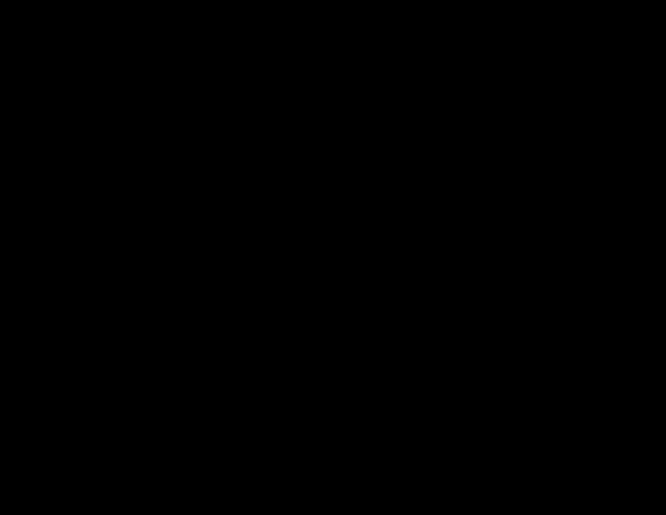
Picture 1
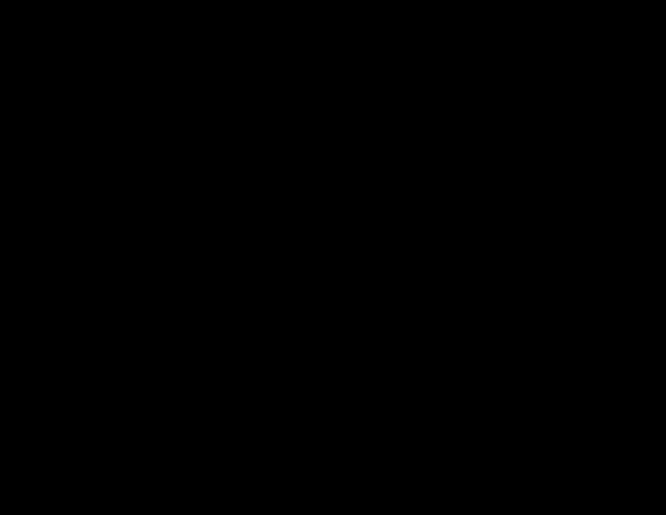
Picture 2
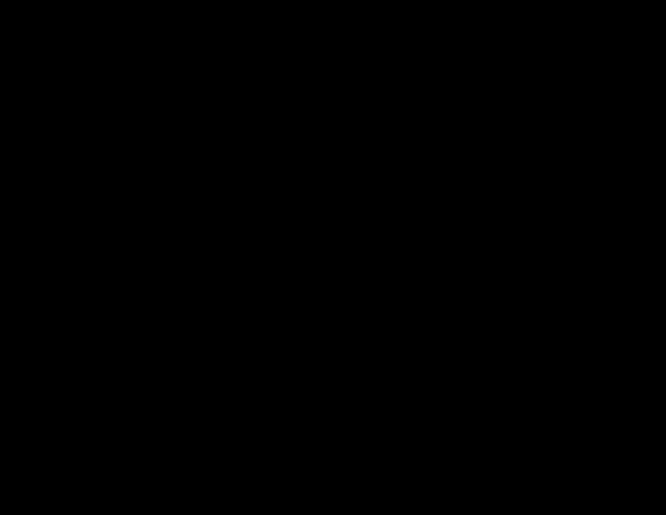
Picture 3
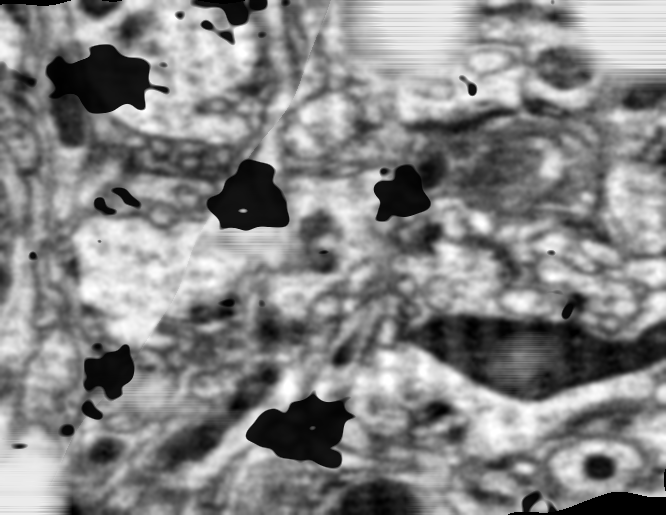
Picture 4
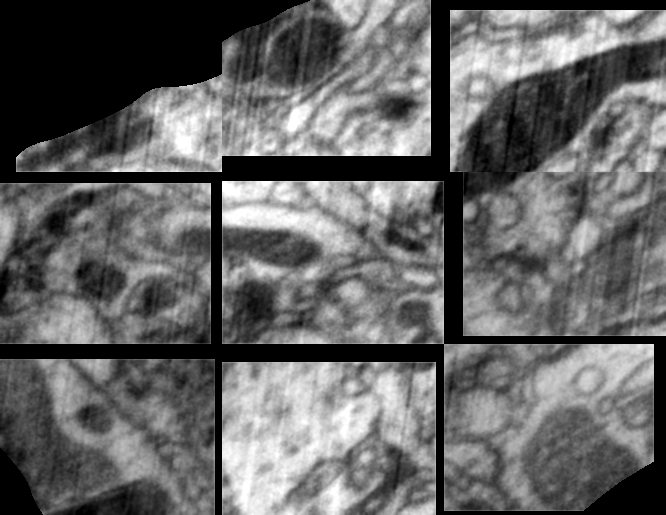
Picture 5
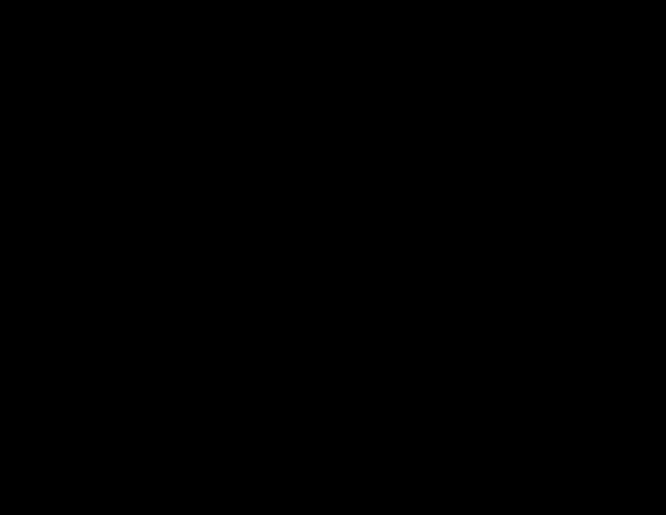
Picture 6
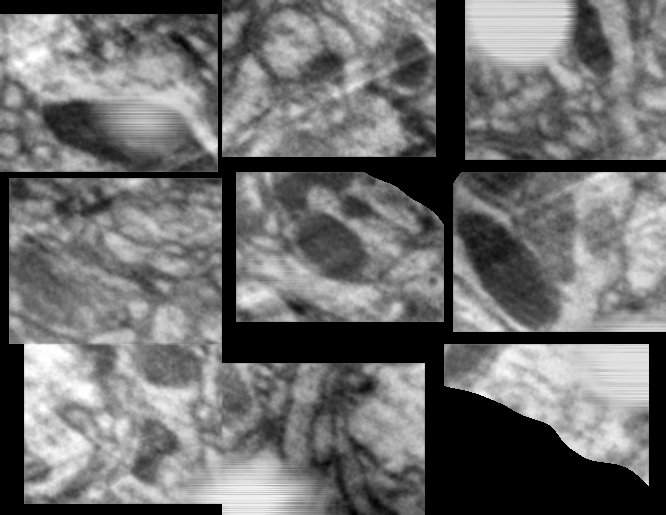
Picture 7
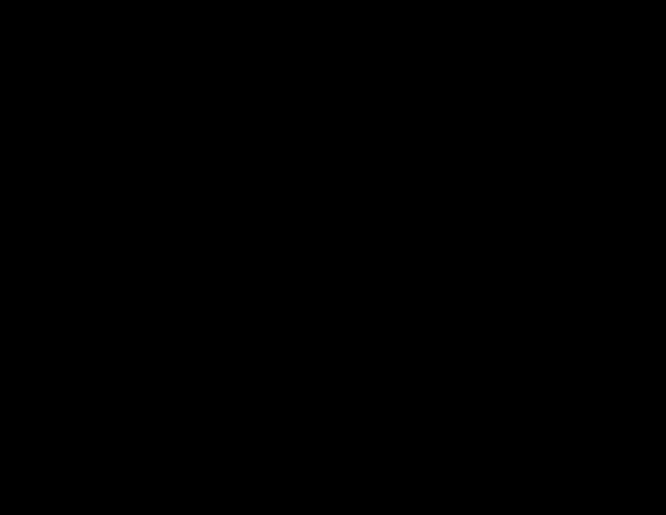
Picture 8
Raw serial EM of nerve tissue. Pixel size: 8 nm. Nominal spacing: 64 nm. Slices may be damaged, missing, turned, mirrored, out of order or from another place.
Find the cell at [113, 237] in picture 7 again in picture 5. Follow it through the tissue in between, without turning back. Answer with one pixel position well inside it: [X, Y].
[629, 174]

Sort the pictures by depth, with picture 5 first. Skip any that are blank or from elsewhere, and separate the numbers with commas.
5, 4, 7

